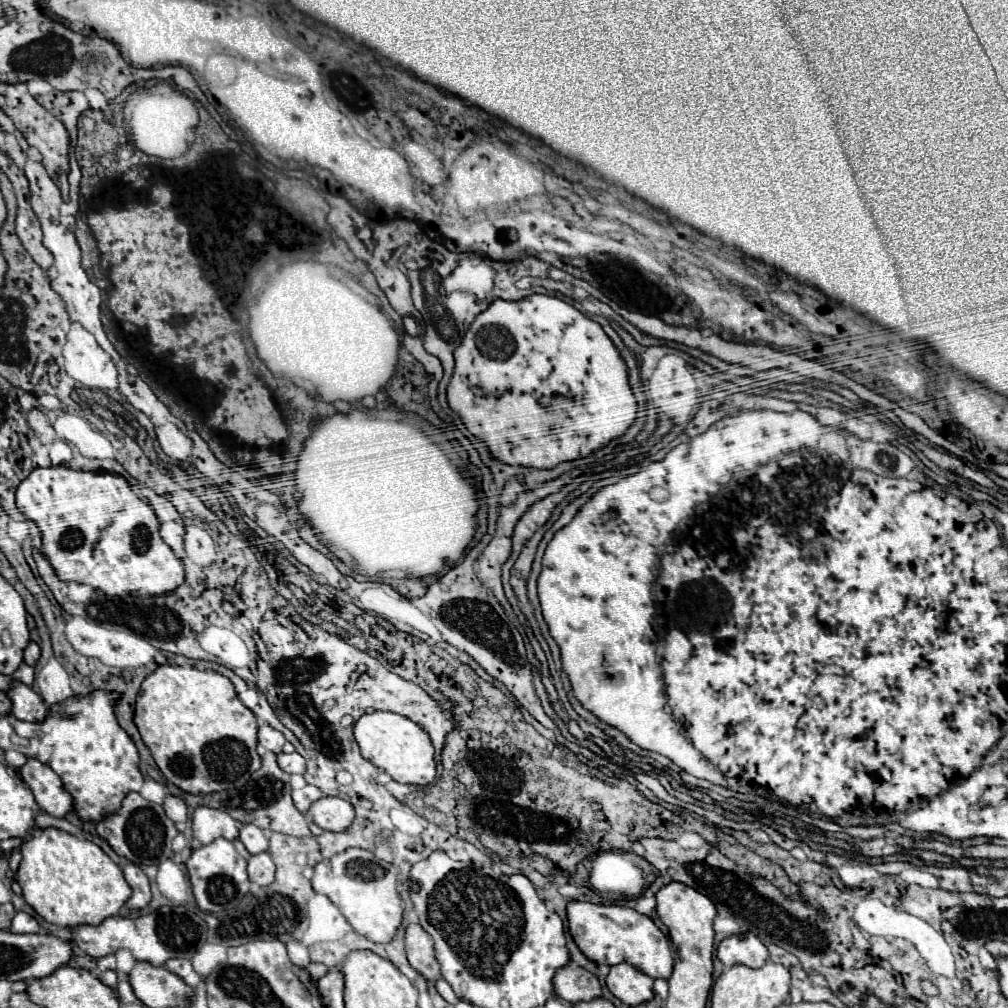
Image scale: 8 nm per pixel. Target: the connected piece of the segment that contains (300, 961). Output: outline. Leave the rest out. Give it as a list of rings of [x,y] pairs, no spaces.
[[[290,940],[286,946],[288,946],[288,956],[290,956],[290,960],[294,960],[294,964],[298,964],[298,966],[302,966],[302,968],[306,968],[306,966],[310,964],[308,948],[306,948],[302,942]]]

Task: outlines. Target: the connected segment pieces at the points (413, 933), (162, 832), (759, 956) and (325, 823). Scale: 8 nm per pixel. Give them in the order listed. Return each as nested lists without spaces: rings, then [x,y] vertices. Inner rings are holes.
[[[408,924],[404,932],[404,948],[408,962],[428,980],[434,982],[440,978],[440,966],[434,956],[430,934],[420,924]]]
[[[130,792],[126,800],[122,802],[122,808],[108,816],[104,822],[96,824],[98,834],[112,846],[112,850],[118,856],[128,858],[130,862],[138,866],[148,866],[148,864],[160,864],[162,860],[172,858],[172,840],[178,834],[176,824],[166,816],[164,808],[154,802],[146,802],[140,794]],[[138,826],[138,828],[136,828]],[[140,836],[140,840],[136,840]]]
[[[752,932],[736,934],[736,936],[722,940],[716,956],[722,960],[724,966],[744,964],[748,968],[762,968],[770,960],[768,948]]]
[[[324,796],[322,800],[314,802],[308,814],[312,822],[316,822],[320,828],[330,832],[344,832],[346,828],[350,828],[350,824],[356,818],[354,806],[348,800],[332,796]]]

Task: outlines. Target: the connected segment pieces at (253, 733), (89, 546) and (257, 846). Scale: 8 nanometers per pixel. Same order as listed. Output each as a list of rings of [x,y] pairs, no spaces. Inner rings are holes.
[[[158,666],[144,682],[136,700],[134,722],[142,734],[144,744],[150,748],[160,772],[168,782],[190,794],[208,794],[242,786],[260,768],[258,746],[258,720],[250,708],[238,698],[234,684],[214,672],[196,670],[192,666]]]
[[[66,466],[36,468],[18,486],[16,500],[26,518],[34,520],[40,528],[44,554],[54,566],[60,580],[90,584],[110,596],[126,596],[132,592],[160,596],[176,590],[184,582],[184,564],[182,560],[176,560],[172,548],[160,538],[160,522],[152,506],[148,506],[134,494],[124,476],[110,472],[76,472]],[[98,544],[100,554],[94,556]]]
[[[254,824],[240,826],[240,840],[244,842],[244,846],[248,848],[250,854],[258,854],[258,852],[266,852],[268,850],[266,834]]]

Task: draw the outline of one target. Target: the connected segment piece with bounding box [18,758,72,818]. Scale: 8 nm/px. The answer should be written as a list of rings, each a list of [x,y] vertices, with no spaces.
[[[28,758],[26,764],[18,768],[18,772],[20,778],[34,792],[34,798],[44,812],[62,818],[66,812],[72,810],[72,796],[62,788],[60,776],[54,774],[50,766]]]

